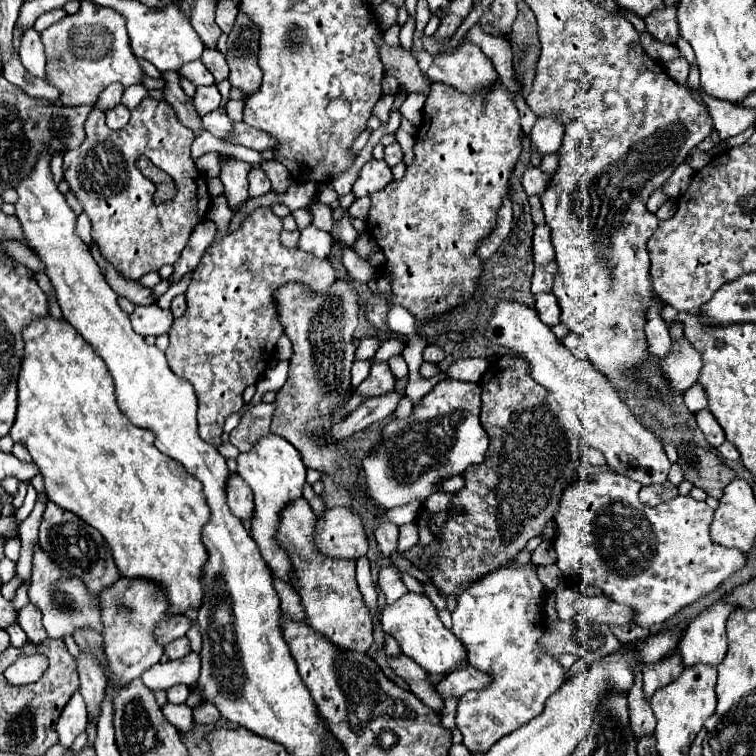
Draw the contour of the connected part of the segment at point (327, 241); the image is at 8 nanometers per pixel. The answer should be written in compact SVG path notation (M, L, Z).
M307 226L305 230L301 230L301 236L299 236L299 244L297 248L303 250L303 252L309 252L317 258L327 258L329 252L331 252L331 246L333 246L333 238L331 234L315 228L315 226Z

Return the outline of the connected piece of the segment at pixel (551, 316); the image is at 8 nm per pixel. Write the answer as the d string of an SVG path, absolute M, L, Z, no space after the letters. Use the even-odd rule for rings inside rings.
M539 292L539 294L535 294L535 298L537 298L535 308L537 308L539 318L543 318L543 322L547 326L559 324L561 308L559 308L559 302L555 300L555 294L553 292Z

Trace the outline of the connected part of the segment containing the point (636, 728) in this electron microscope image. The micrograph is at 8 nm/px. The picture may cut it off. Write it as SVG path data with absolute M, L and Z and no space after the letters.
M633 670L633 686L629 690L629 716L631 716L631 730L637 738L643 738L653 732L655 716L649 706L649 700L643 692L643 674L641 670Z

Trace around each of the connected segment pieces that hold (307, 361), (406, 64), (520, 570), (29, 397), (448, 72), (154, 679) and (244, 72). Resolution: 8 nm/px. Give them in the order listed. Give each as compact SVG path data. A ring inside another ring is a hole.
M339 278L333 284L335 286L331 286L327 294L325 292L313 292L303 282L287 282L287 284L281 284L279 290L275 290L275 304L277 304L279 322L283 324L287 338L293 342L295 354L289 362L289 378L283 384L283 388L277 392L277 400L275 400L277 408L275 408L275 414L273 414L271 432L289 440L301 452L301 458L303 458L307 468L315 468L319 472L331 474L335 478L335 482L351 488L353 482L357 480L357 470L349 462L349 458L345 456L347 454L345 448L341 448L337 442L327 442L327 426L331 426L331 422L341 420L339 410L345 404L343 392L347 388L351 388L351 362L353 362L353 354L355 354L353 330L357 328L359 304L357 304L357 292L353 290L353 286L349 284L347 278ZM315 430L321 432L325 446L317 446L311 440L311 432L315 432Z
M377 38L379 42L379 58L385 66L385 74L391 74L399 80L399 84L407 92L423 92L427 94L429 90L429 80L421 76L417 68L417 60L411 56L411 52L403 48L393 48L383 42L383 38Z
M533 564L503 566L457 598L457 610L451 614L453 634L467 646L469 664L493 676L493 684L487 690L471 690L459 698L457 728L463 734L463 744L473 754L487 752L499 738L543 712L545 700L565 682L565 668L539 654L539 646L535 646L545 630L539 614L541 600L543 584Z
M53 316L39 318L35 322L31 322L31 326L27 326L27 330L23 330L23 338L25 338L25 360L23 360L19 384L17 384L19 386L19 410L17 410L17 420L15 420L9 434L15 442L27 444L27 450L33 456L33 462L39 466L39 470L43 474L49 500L53 500L57 506L73 512L85 524L93 526L95 530L99 530L103 534L103 538L111 550L113 562L115 562L121 576L145 578L145 580L153 580L157 586L161 586L161 590L167 592L167 602L169 602L167 612L169 614L185 614L189 608L199 608L203 604L203 584L201 584L203 564L207 562L207 550L201 542L201 530L207 524L209 514L211 514L201 482L197 478L193 478L179 462L175 462L173 458L169 458L161 450L157 450L155 434L151 430L141 430L139 426L131 424L131 420L119 410L117 400L115 400L115 384L113 384L113 378L111 378L105 362L95 354L91 344L87 344L67 320L55 320Z
M469 40L451 54L437 54L427 76L431 82L443 82L463 94L483 94L497 80L491 60Z
M189 652L185 658L169 660L165 664L155 664L153 668L141 674L141 680L151 692L169 690L171 686L177 684L185 684L185 686L195 684L199 678L199 670L201 670L199 654Z
M239 10L235 26L229 34L229 82L245 92L245 98L255 94L261 86L261 68L257 64L259 50L259 26Z

